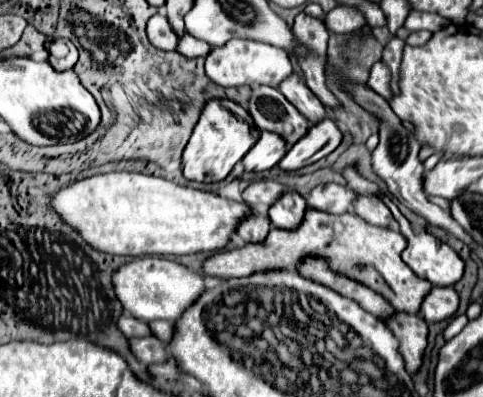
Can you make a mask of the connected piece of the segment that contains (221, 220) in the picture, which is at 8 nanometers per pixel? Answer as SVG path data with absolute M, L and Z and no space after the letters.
M105 173L77 181L55 195L53 209L75 227L93 249L127 257L221 251L241 219L253 215L245 201L181 187L143 173Z

